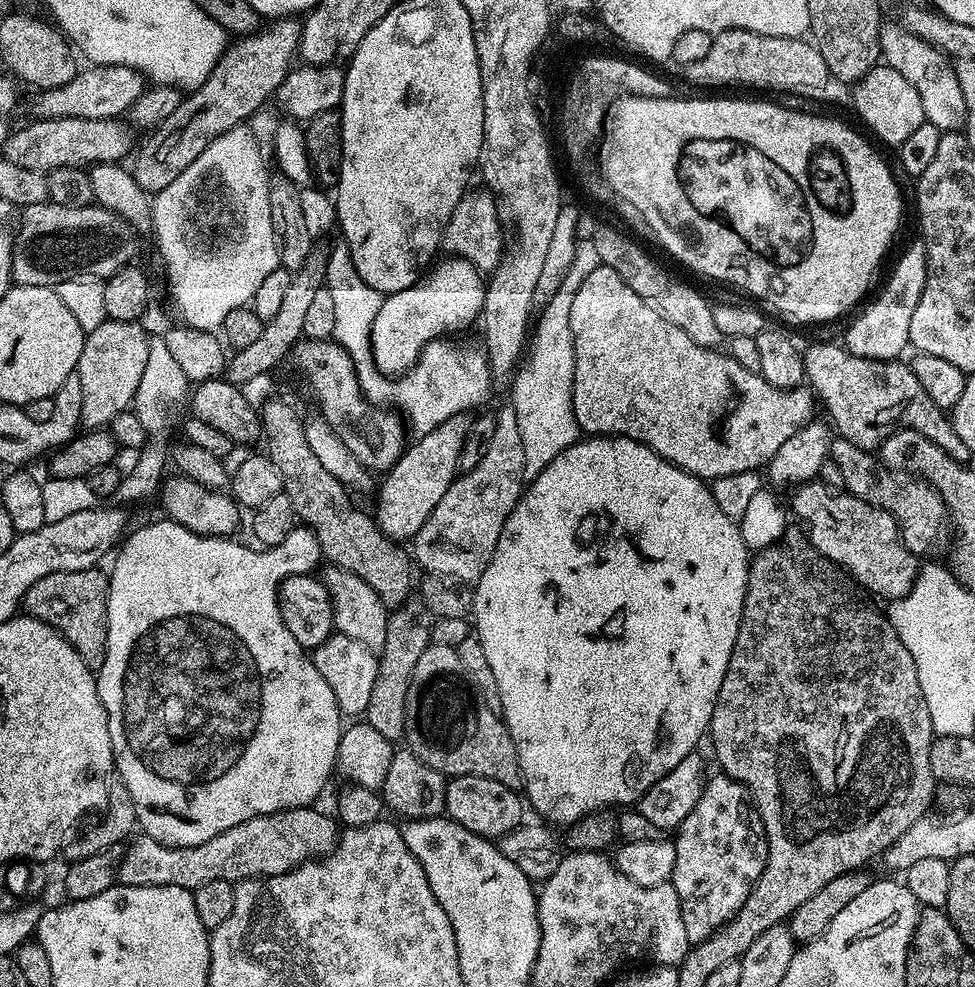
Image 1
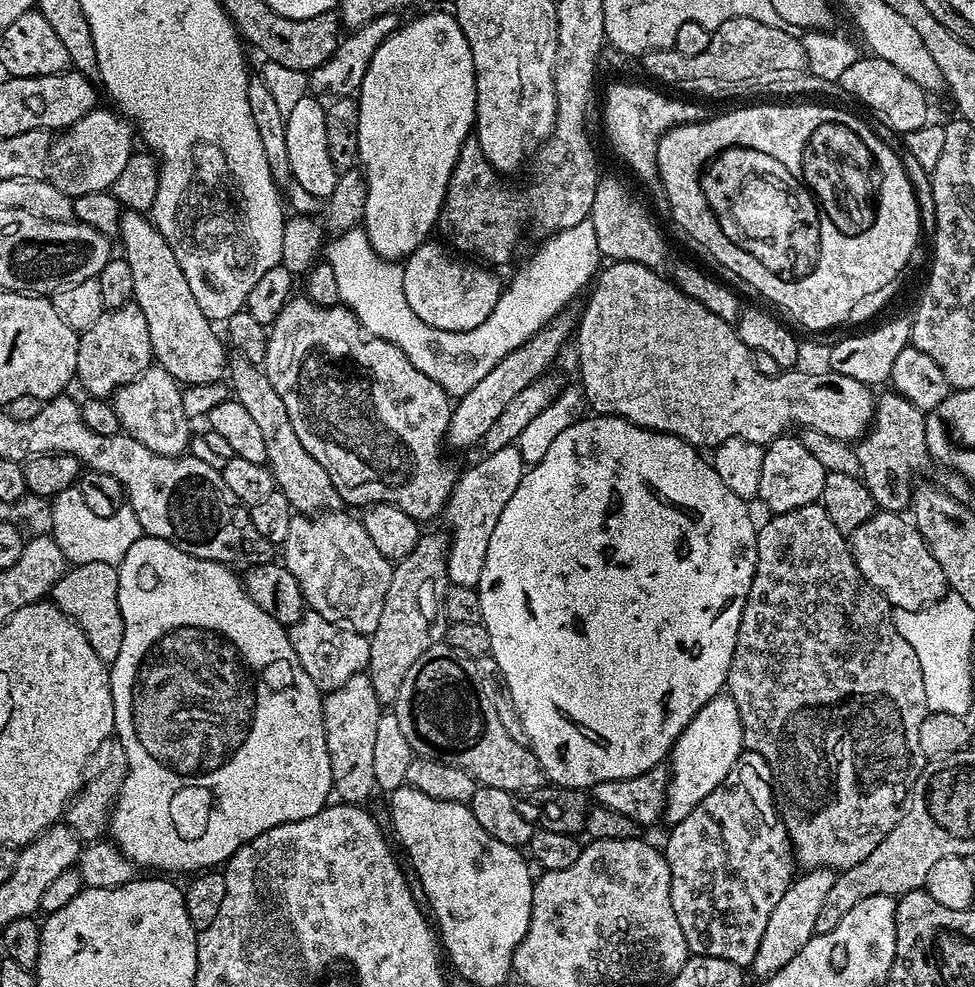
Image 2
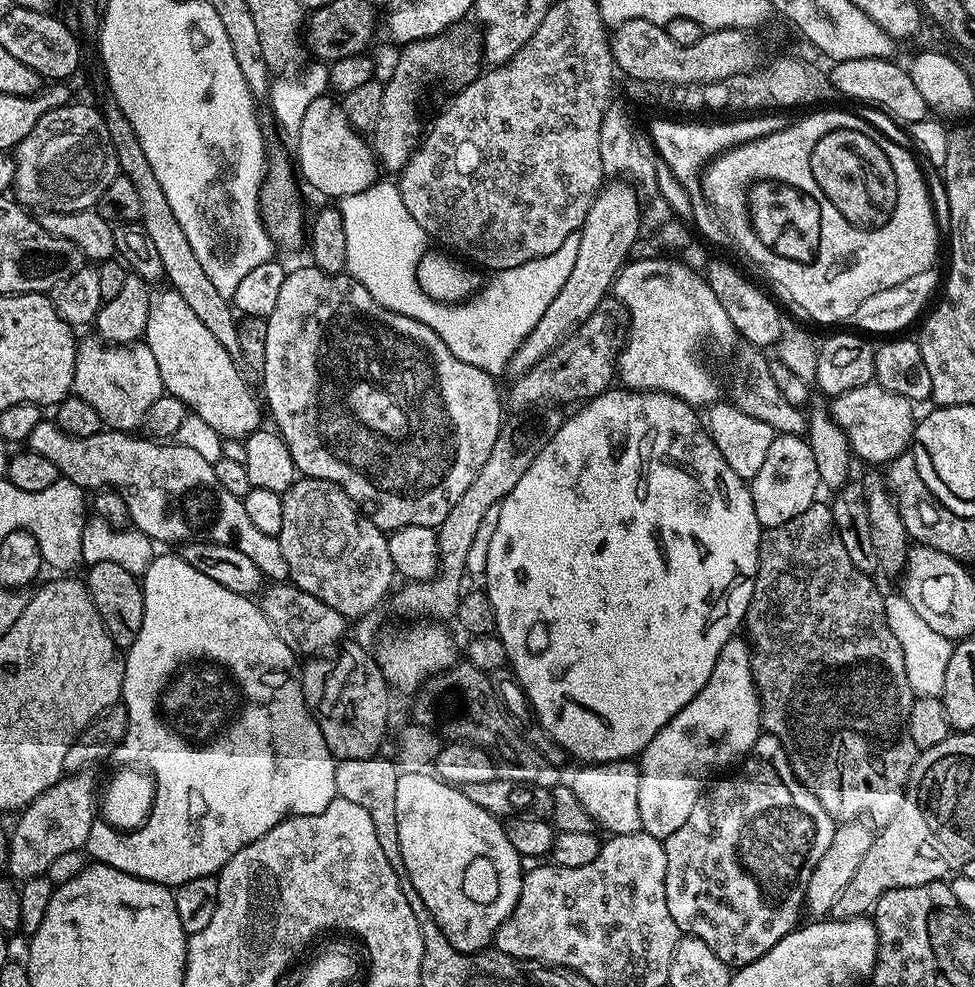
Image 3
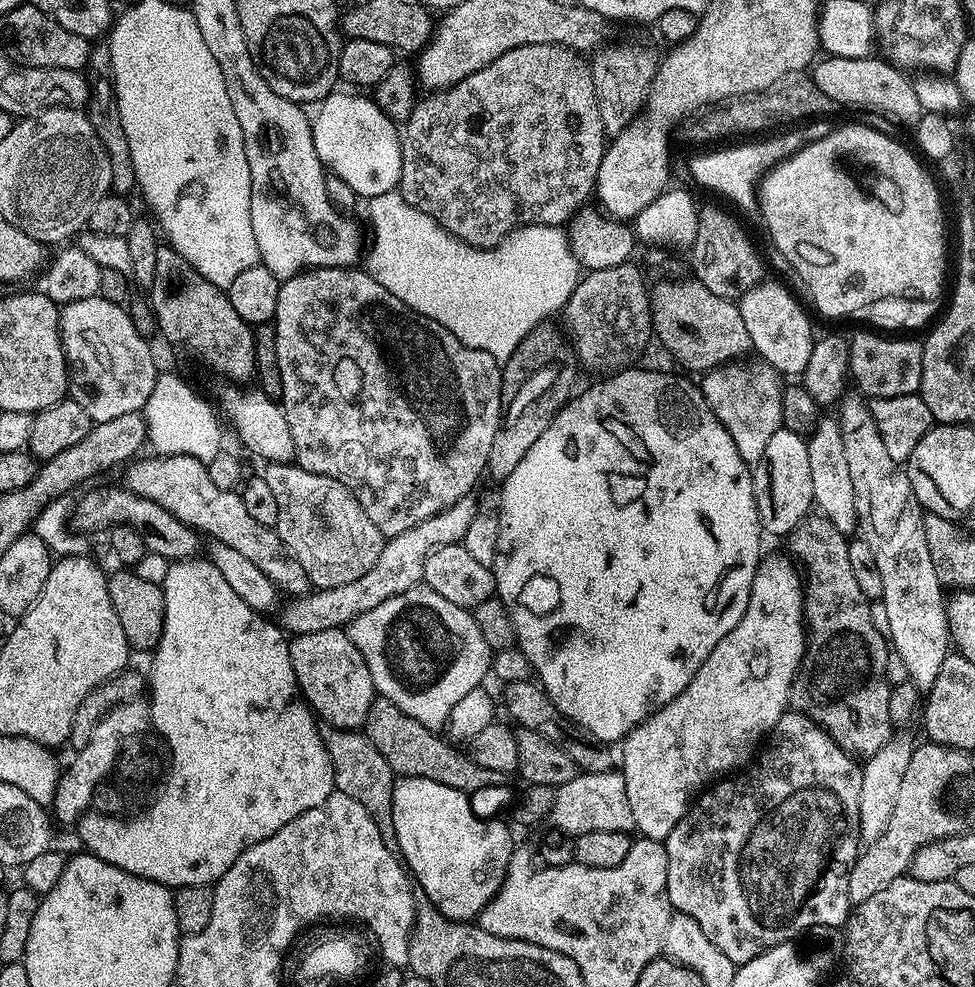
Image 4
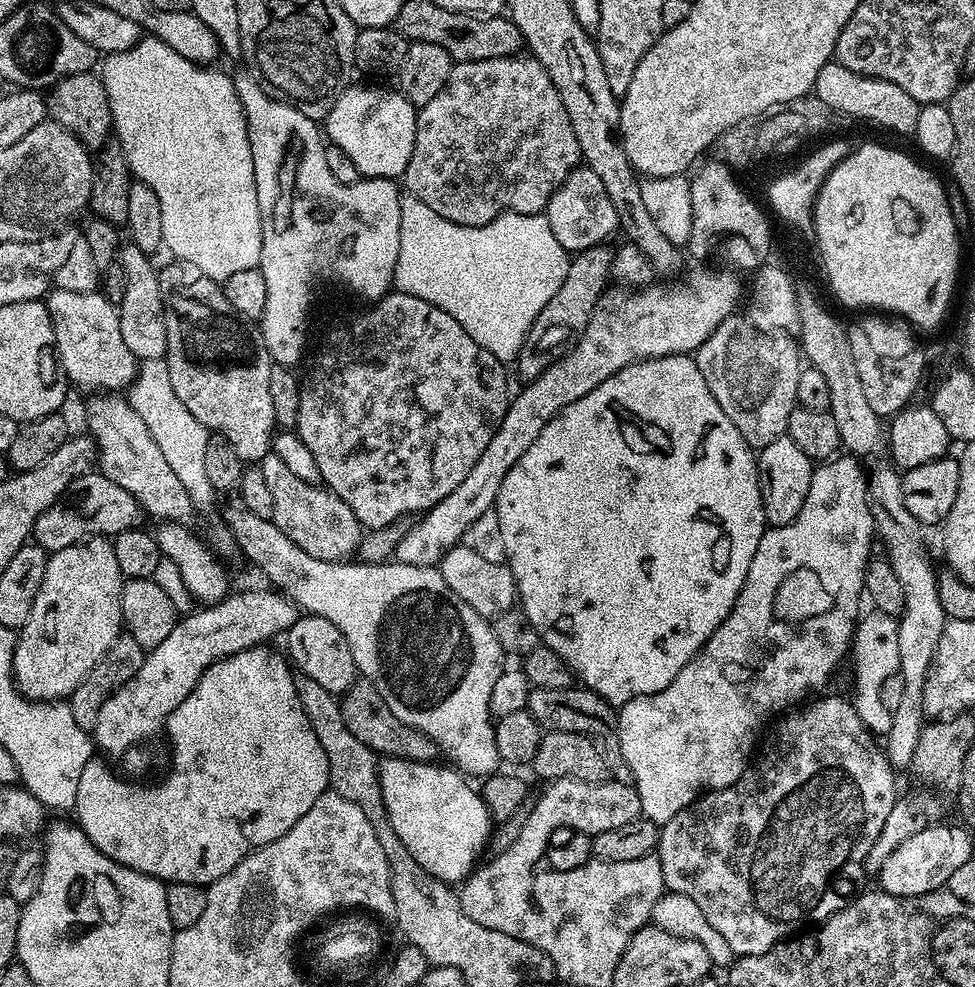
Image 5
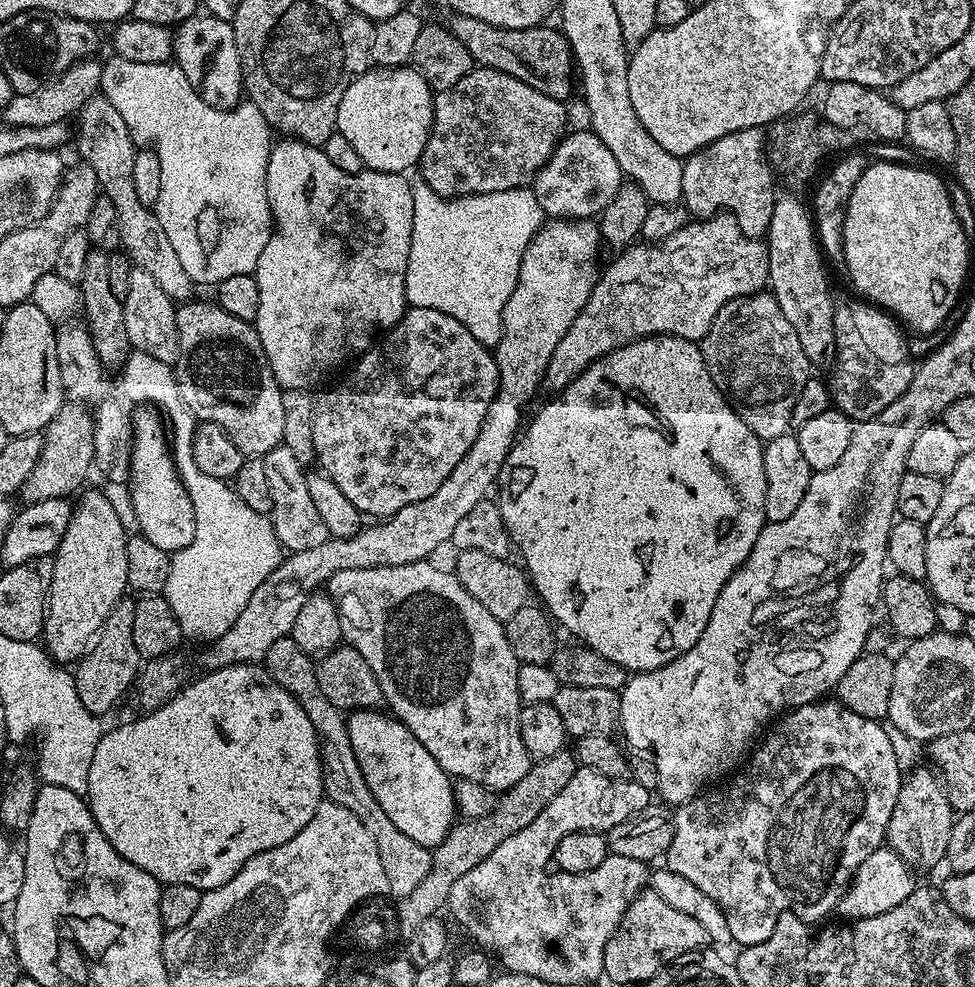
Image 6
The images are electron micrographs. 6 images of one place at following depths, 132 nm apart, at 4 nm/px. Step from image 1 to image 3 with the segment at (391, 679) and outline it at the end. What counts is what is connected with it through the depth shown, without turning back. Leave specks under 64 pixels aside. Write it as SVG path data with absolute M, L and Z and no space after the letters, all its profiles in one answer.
M559 411L549 412L552 413L545 418L544 424L516 424L513 428L501 427L494 442L494 450L490 450L490 458L486 458L482 470L478 470L478 478L470 482L469 488L462 493L462 498L458 498L458 503L451 508L450 514L446 514L439 528L435 529L439 556L439 568L436 573L420 583L405 583L403 585L405 588L397 587L391 593L390 604L392 600L392 608L398 615L412 616L408 618L421 616L437 622L448 622L455 617L462 589L465 587L463 584L464 580L466 581L466 554L470 554L470 546L474 543L474 537L478 535L478 526L482 526L482 518L486 518L487 512L497 507L500 501L506 498L506 494L510 494L510 490L518 486L522 474L530 470L530 462L538 458L542 446L546 446L548 437L560 427L562 416L556 413Z

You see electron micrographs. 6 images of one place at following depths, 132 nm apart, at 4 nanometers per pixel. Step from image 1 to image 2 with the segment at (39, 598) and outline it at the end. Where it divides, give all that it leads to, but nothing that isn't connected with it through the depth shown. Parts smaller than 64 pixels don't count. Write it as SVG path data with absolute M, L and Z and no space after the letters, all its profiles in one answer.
M86 562L69 567L62 578L52 587L51 603L58 605L62 611L74 621L86 634L86 642L94 646L94 654L111 665L118 658L118 650L122 650L122 634L124 619L118 606L118 574L119 567L106 562Z

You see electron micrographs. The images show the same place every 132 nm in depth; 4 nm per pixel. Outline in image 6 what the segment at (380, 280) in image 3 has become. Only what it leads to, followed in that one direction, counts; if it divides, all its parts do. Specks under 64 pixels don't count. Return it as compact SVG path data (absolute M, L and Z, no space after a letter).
M422 182L413 183L414 230L410 234L410 258L406 262L406 298L414 308L442 310L450 318L458 318L478 342L495 349L500 341L502 314L514 286L518 282L522 254L545 223L544 212L538 206L538 198L531 187L514 190L498 190L494 194L473 196L439 196Z

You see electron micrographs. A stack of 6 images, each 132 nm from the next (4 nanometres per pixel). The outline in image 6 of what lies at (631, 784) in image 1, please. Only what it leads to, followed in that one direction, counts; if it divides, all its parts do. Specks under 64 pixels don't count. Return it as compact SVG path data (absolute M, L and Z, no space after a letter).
M644 336L640 340L634 340L631 344L606 354L600 360L595 360L586 370L582 370L582 374L578 374L578 378L571 380L561 392L555 393L549 400L552 401L549 404L542 405L537 410L536 417L532 421L530 421L531 419L527 421L526 427L521 431L500 471L498 481L500 496L498 495L498 503L500 513L502 514L502 522L508 531L508 537L512 539L513 549L517 553L520 551L520 556L524 559L522 568L527 573L535 595L540 595L538 597L539 603L543 605L549 617L561 629L564 627L572 635L569 637L575 638L585 648L593 648L598 654L602 654L602 658L622 666L630 674L658 670L662 666L674 662L674 658L678 658L686 650L690 650L690 646L694 646L694 642L698 642L702 630L706 630L706 622L710 622L710 610L714 610L714 602L718 602L718 594L722 594L722 586L726 586L726 582L734 574L734 570L738 570L742 566L742 562L746 562L750 550L754 550L754 542L758 542L758 534L763 530L766 523L764 519L764 511L766 510L764 444L756 437L754 430L750 430L750 426L746 426L746 422L742 422L742 418L732 409L728 404L727 398L718 390L718 386L714 386L714 382L710 378L710 370L706 370L704 356L700 353L699 343L686 338L678 338L677 336Z

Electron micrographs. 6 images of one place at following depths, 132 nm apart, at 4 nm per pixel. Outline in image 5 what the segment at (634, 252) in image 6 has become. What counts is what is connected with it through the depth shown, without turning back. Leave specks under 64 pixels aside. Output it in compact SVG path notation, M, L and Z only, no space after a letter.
M719 266L720 268L696 267L700 268L694 269L689 274L688 284L682 285L681 288L667 288L664 285L667 283L653 282L647 286L637 287L635 290L629 290L624 286L612 286L603 292L598 306L594 306L594 314L590 314L590 322L586 322L586 330L582 330L582 338L578 338L576 345L561 360L555 360L549 368L542 370L542 374L538 374L538 378L527 381L523 385L524 389L517 396L515 393L509 399L508 409L498 430L493 432L489 444L486 445L486 450L482 450L482 455L478 458L478 462L474 462L470 474L466 474L466 478L462 478L462 482L458 482L458 487L455 490L450 490L450 494L446 494L446 498L442 498L442 502L438 502L424 515L421 515L417 519L420 521L413 528L409 527L405 531L404 537L400 539L396 547L395 559L399 563L410 566L430 568L439 565L445 554L463 541L466 530L470 530L471 524L481 514L495 509L498 490L502 490L502 478L506 478L506 474L510 474L514 462L518 462L518 458L522 458L522 454L526 454L526 450L530 450L534 438L538 438L538 434L542 434L542 426L546 426L546 422L550 422L550 418L554 418L554 414L566 410L566 406L570 406L570 402L578 402L578 398L590 394L590 390L594 390L594 386L602 386L602 382L606 382L606 378L618 374L618 370L639 360L695 353L696 349L702 346L702 342L706 342L706 338L710 338L710 334L714 334L714 330L718 330L720 323L737 311L736 303L740 300L740 280L736 277L739 275L735 271L724 266Z

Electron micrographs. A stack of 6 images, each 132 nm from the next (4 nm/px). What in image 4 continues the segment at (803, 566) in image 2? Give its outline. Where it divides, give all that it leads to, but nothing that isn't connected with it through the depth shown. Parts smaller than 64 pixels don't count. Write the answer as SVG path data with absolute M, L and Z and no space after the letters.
M809 514L786 537L791 559L802 565L806 625L804 661L800 663L800 669L792 683L790 704L795 711L803 712L814 723L825 728L845 752L856 758L867 758L882 750L884 743L894 735L894 725L890 718L890 694L893 685L888 684L887 680L890 641L878 620L876 625L876 620L872 617L873 601L862 594L858 581L854 578L850 567L848 541L849 537L839 533L833 522L821 514Z

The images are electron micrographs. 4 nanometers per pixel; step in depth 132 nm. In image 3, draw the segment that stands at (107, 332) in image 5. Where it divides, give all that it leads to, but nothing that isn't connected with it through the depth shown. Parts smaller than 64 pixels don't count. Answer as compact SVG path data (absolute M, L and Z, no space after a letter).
M91 339L79 341L72 392L80 396L82 402L90 402L90 406L94 406L94 410L98 410L101 425L118 432L131 433L143 425L146 410L150 410L150 406L154 406L156 399L165 395L162 374L158 374L158 362L154 362L154 354L150 354L148 345L143 342L109 346L99 339Z

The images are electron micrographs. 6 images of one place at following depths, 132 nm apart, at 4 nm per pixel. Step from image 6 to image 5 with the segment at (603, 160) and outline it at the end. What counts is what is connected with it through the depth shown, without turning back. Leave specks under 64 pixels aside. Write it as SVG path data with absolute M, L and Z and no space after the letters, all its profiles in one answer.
M578 166L568 175L566 182L558 186L550 198L546 215L550 230L554 230L554 238L558 238L564 251L569 254L611 241L611 236L617 235L620 227L618 214L614 214L614 202L610 202L610 194L606 194L606 186L602 186L598 174L587 166Z

